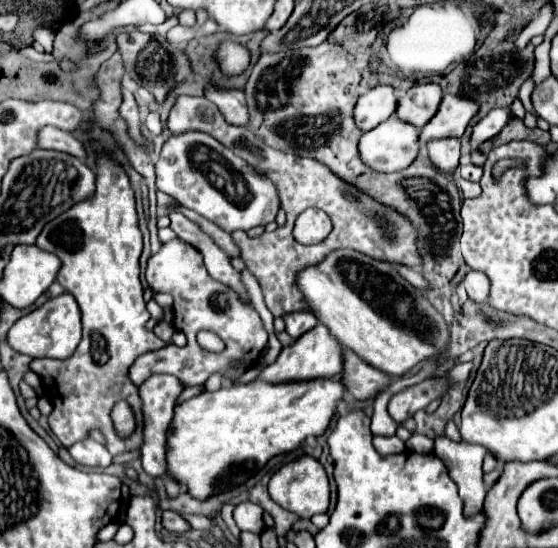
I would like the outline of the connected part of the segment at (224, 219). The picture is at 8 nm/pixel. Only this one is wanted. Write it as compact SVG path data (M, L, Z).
M200 131L172 135L164 143L156 161L156 189L214 221L226 233L268 225L276 221L280 211L280 197L274 183L266 175L248 167L244 159L234 155L214 137Z

